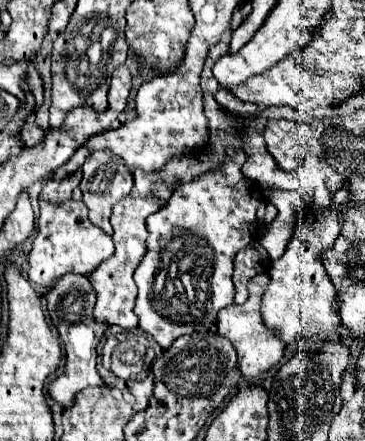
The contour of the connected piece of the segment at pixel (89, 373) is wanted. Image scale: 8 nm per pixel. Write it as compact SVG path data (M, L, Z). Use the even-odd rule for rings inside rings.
M65 275L57 287L53 287L47 293L47 307L53 325L59 331L59 337L65 345L65 369L63 373L49 385L49 397L57 401L63 409L69 409L75 405L77 393L81 393L85 387L103 387L103 379L95 367L97 361L97 345L107 329L103 323L95 323L93 319L93 303L95 303L95 291L87 277L83 275Z

